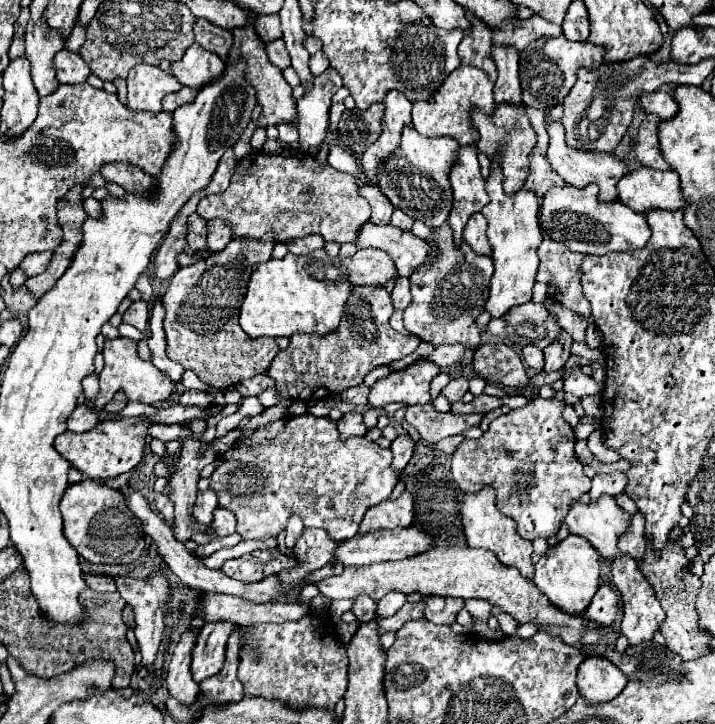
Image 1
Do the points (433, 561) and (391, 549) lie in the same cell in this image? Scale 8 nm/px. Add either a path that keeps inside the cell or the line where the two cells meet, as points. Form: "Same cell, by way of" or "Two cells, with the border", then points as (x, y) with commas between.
Two cells, with the border (345, 566), (367, 566), (389, 561), (402, 561), (407, 559), (407, 557), (414, 557), (417, 555), (421, 555), (421, 553), (429, 552), (436, 546)

